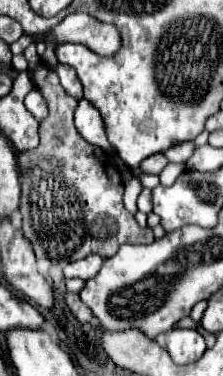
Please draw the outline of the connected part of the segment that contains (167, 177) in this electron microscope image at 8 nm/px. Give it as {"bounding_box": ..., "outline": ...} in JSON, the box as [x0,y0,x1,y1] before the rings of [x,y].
{"bounding_box":[159,163,184,186],"outline":[[[169,163],[159,175],[160,183],[163,186],[171,186],[184,171],[184,164]]]}

